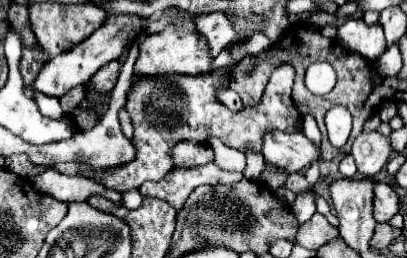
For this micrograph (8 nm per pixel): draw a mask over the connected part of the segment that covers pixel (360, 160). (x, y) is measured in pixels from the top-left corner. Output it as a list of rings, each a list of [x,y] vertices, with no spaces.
[[[378,131],[358,135],[352,145],[352,157],[356,161],[360,175],[376,175],[388,163],[390,155],[390,141]]]

